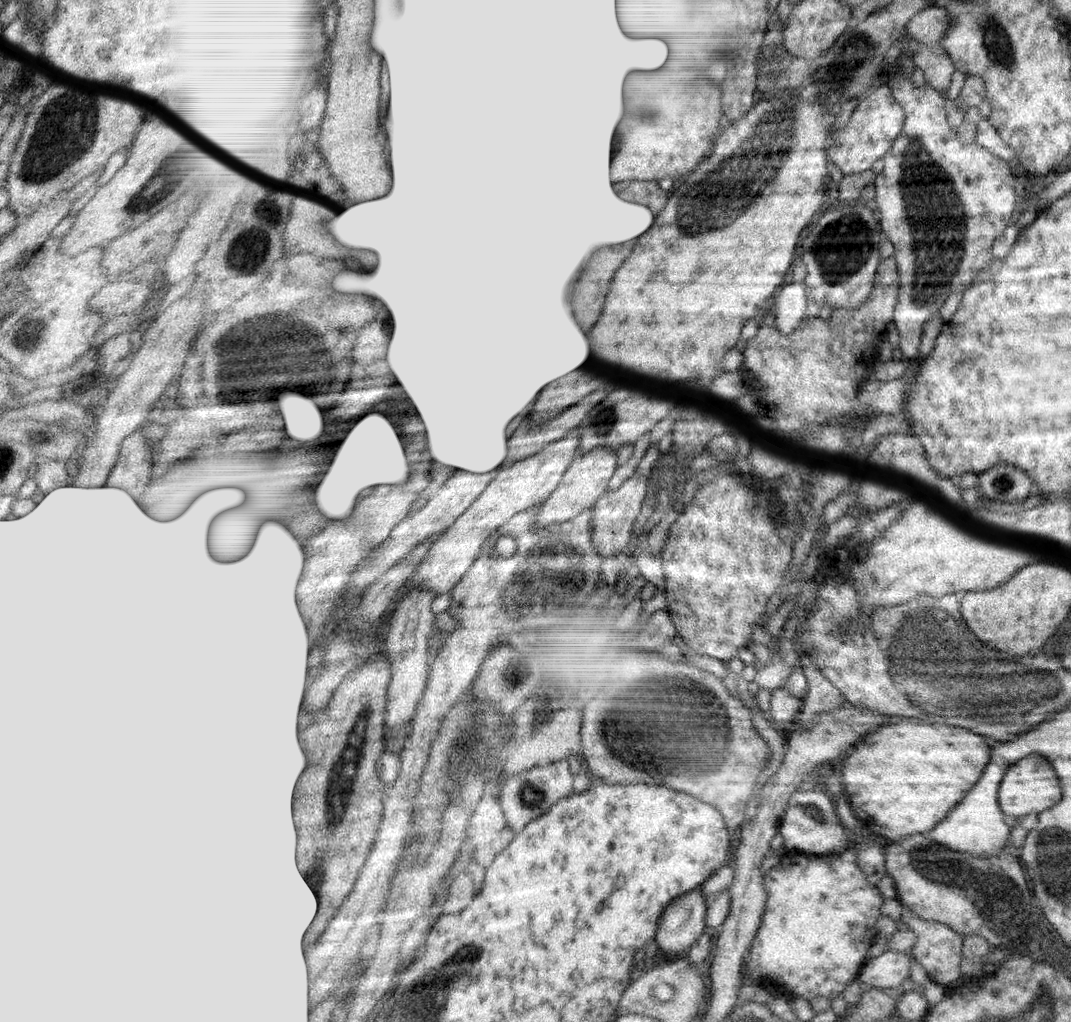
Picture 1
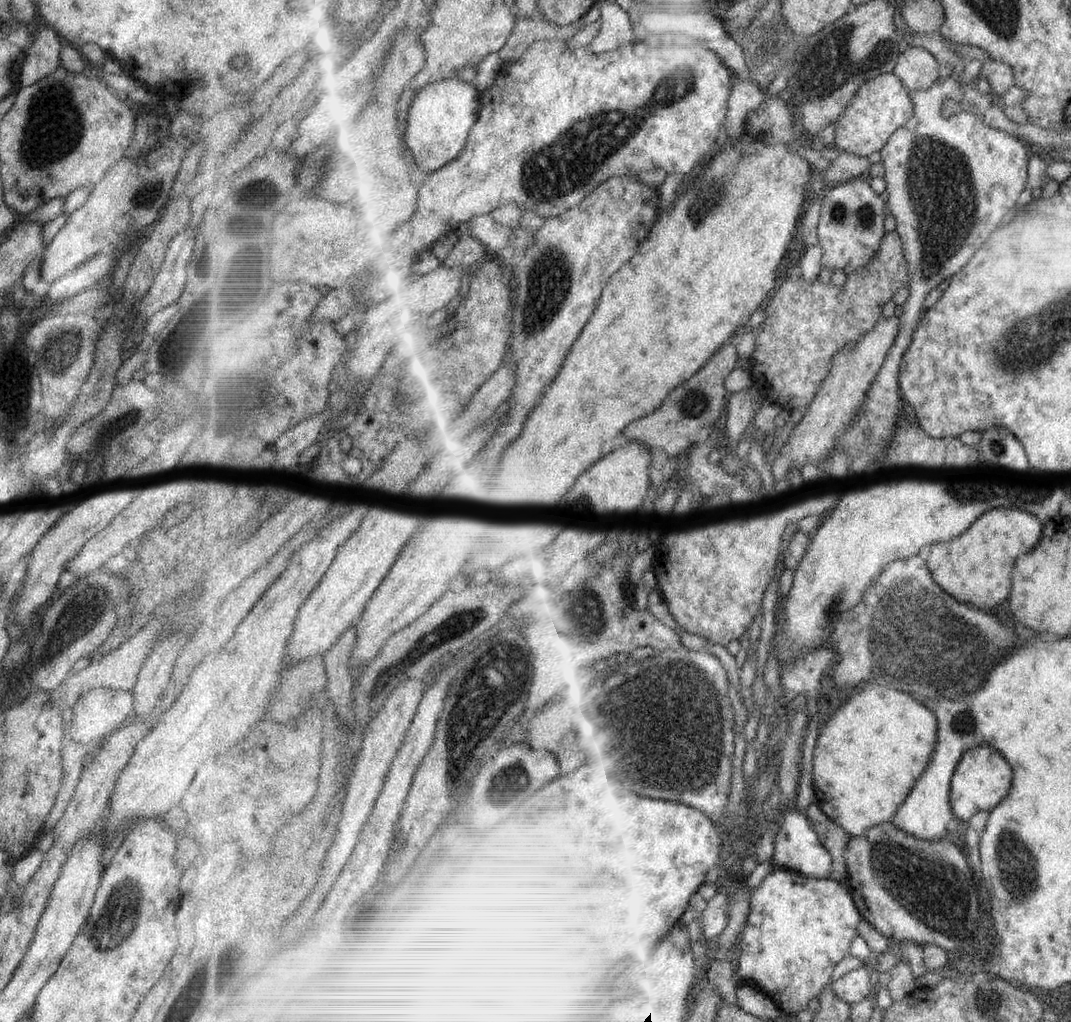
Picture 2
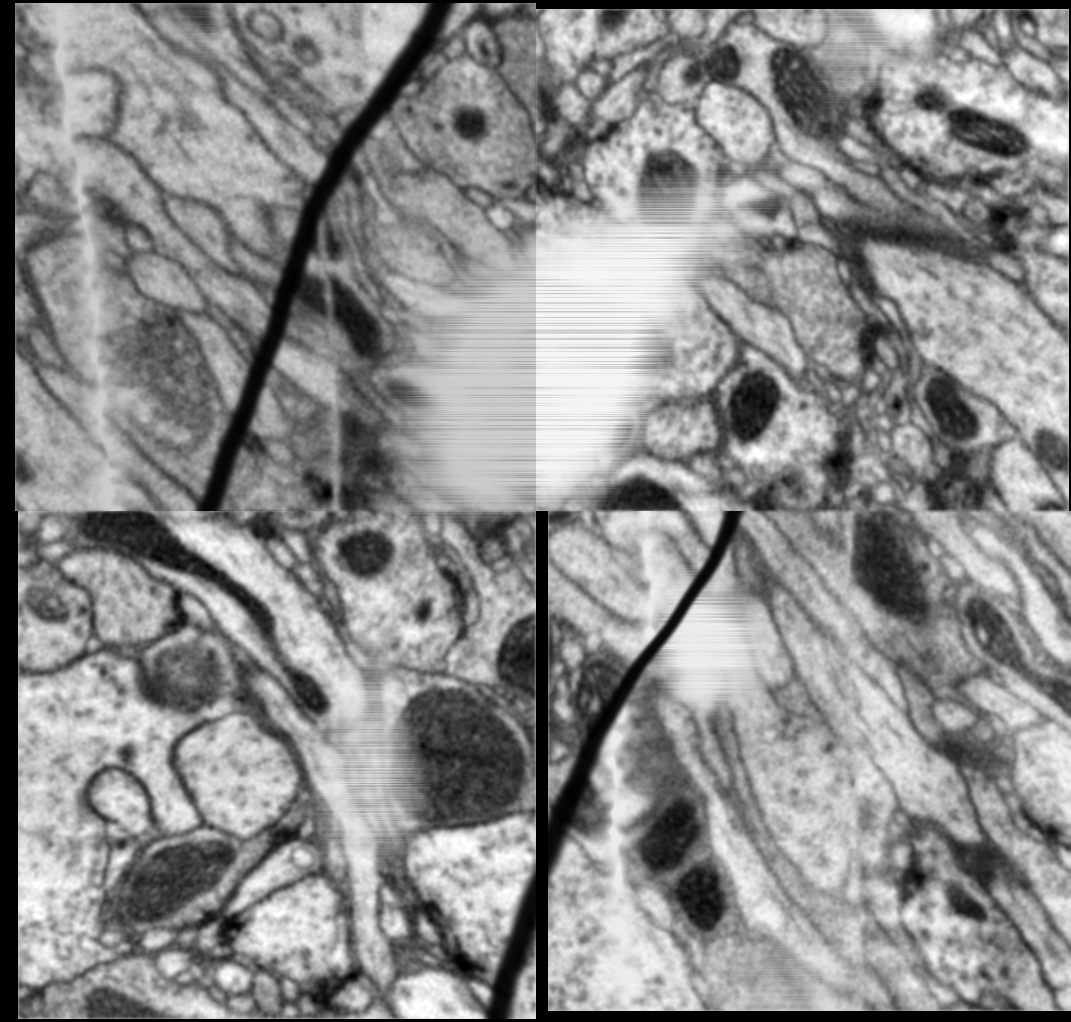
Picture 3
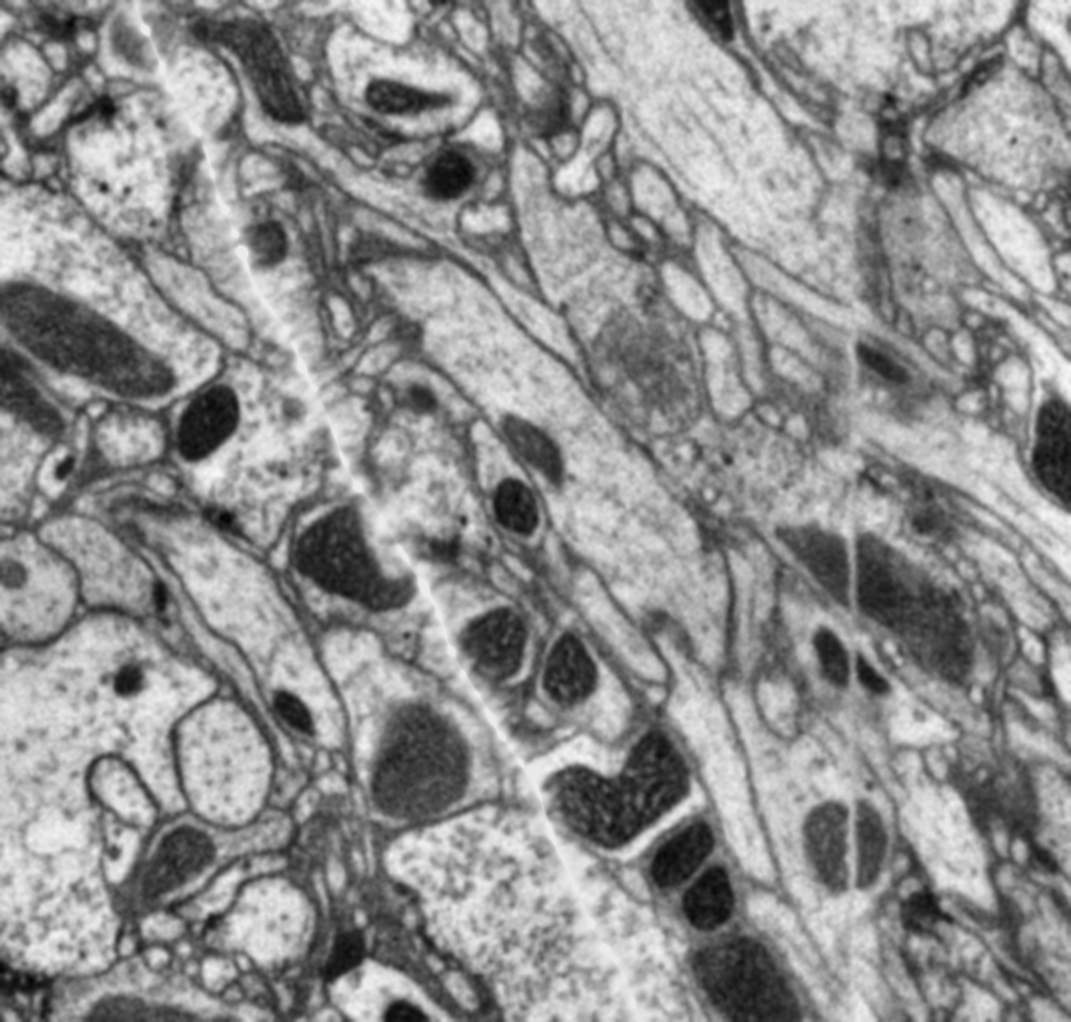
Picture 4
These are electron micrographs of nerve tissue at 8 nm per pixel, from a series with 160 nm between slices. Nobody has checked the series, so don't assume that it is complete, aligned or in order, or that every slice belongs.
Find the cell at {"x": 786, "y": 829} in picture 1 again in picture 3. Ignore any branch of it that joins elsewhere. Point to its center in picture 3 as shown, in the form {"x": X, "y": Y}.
{"x": 276, "y": 872}

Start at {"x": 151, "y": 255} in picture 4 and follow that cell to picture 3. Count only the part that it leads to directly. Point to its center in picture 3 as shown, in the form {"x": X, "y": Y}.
{"x": 766, "y": 330}

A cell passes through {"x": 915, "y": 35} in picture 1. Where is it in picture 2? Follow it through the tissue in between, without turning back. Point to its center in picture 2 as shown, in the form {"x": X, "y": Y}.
{"x": 925, "y": 17}

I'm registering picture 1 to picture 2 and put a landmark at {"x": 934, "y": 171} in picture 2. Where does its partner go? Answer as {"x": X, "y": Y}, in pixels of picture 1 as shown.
{"x": 923, "y": 184}

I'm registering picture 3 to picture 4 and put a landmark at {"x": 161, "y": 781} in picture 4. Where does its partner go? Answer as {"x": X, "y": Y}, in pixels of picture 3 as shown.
{"x": 176, "y": 789}

